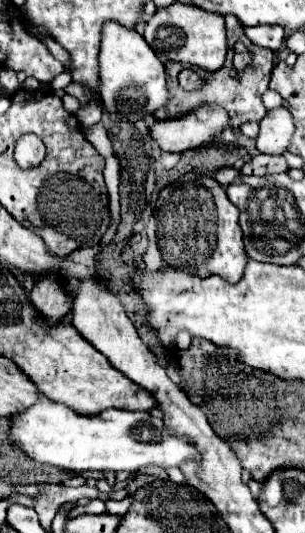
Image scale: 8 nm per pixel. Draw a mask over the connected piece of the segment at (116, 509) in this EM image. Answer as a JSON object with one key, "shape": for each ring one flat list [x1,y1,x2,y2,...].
{"shape":[[125,497,123,501,115,501,115,499,105,501,105,513,109,513,109,515,121,517,121,515,127,513,129,507,131,507,131,497]]}

